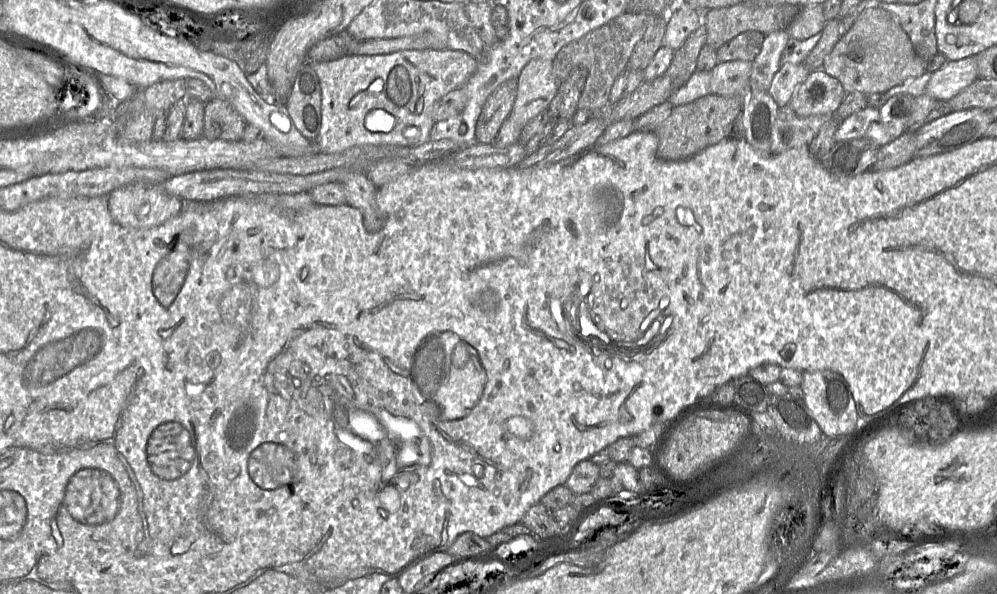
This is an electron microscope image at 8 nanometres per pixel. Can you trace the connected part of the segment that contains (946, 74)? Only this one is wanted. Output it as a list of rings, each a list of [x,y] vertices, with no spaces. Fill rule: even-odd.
[[[976,56],[948,61],[932,74],[925,93],[938,101],[949,101],[978,78]]]

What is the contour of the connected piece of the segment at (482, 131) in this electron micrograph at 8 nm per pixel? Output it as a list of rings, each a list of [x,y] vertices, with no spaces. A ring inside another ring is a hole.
[[[518,79],[500,84],[487,98],[476,124],[476,141],[492,144],[503,124],[510,116],[517,95]]]

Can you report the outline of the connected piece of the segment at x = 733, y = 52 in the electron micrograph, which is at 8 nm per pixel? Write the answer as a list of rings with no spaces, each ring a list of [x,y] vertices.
[[[757,30],[742,32],[716,50],[718,62],[744,60],[752,62],[761,50],[765,34]]]

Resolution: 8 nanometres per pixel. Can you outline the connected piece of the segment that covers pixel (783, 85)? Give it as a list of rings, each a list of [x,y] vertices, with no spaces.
[[[785,63],[774,75],[768,93],[779,107],[789,104],[792,93],[810,74],[811,70],[804,63]]]

